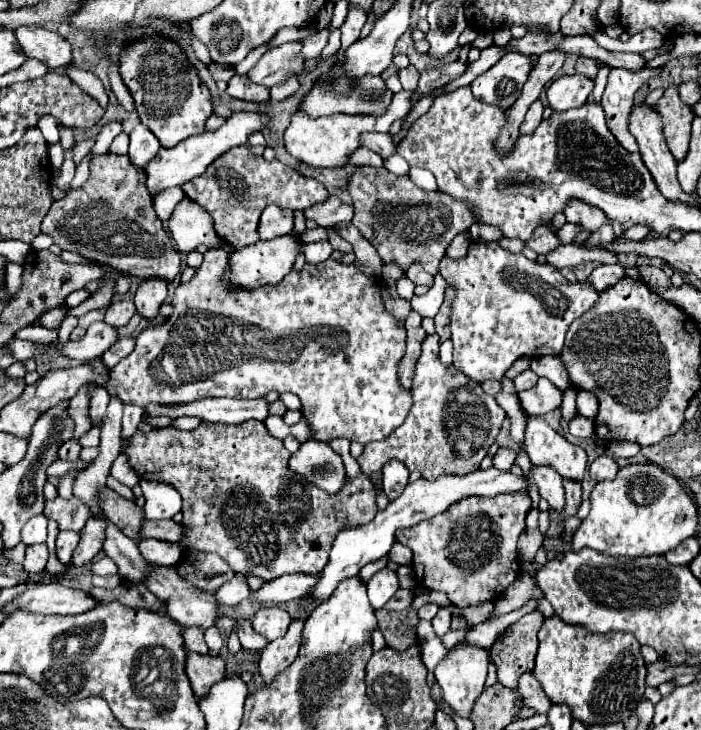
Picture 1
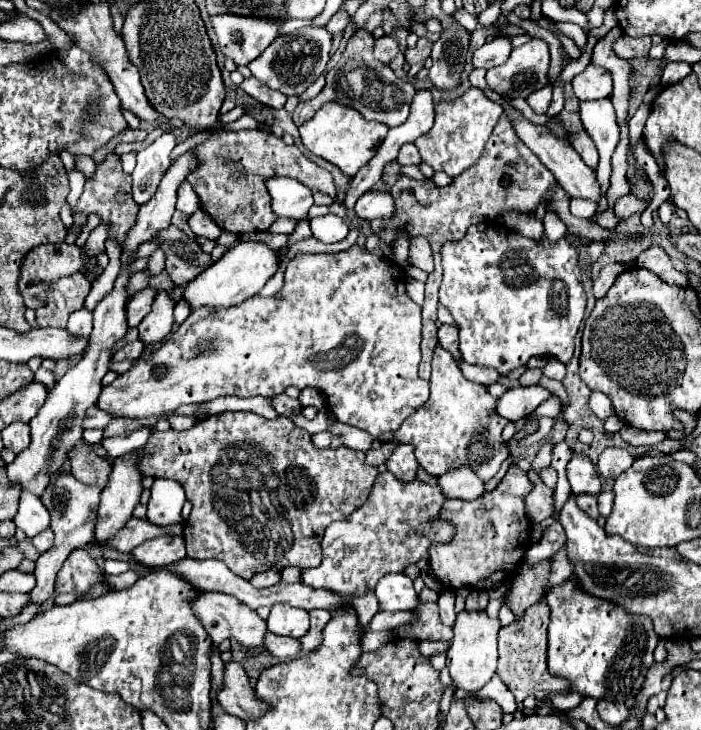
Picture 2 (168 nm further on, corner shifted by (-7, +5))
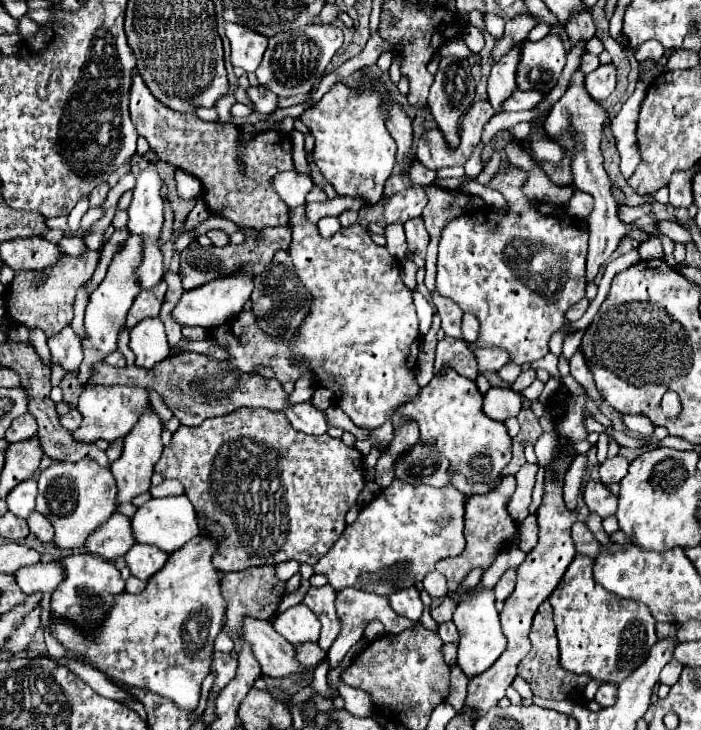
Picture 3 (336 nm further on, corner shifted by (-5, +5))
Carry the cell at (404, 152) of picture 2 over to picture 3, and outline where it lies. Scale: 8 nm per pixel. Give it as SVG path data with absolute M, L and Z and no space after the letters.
M413 164L411 172L409 172L409 178L411 178L411 184L419 184L419 186L431 186L437 178L437 172L429 170L429 168L423 168L421 164Z

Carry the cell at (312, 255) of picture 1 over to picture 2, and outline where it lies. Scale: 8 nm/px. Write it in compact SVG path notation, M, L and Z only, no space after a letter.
M327 214L327 216L321 216L321 218L311 218L309 222L311 222L313 236L323 244L341 242L341 240L345 240L345 236L349 232L347 222L339 216L333 216L333 214Z

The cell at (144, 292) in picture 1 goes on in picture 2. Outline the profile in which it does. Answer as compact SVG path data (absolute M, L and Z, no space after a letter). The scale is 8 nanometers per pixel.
M157 290L151 312L139 324L139 338L145 344L163 342L169 336L171 326L173 326L173 306L175 302L171 300L169 292Z

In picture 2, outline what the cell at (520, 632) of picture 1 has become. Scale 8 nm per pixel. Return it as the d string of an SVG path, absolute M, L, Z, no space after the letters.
M537 602L525 610L521 620L517 618L509 626L503 626L499 630L497 676L513 692L517 704L521 704L527 696L539 690L569 690L569 682L563 682L547 670L547 624L549 606L545 602Z

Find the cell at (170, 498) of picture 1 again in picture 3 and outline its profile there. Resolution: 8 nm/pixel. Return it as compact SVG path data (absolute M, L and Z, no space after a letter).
M165 496L165 498L151 498L145 502L141 508L131 518L131 528L135 542L139 544L151 544L157 546L159 550L173 554L179 548L183 548L191 538L199 534L199 524L197 524L197 512L193 504L187 500L187 496Z

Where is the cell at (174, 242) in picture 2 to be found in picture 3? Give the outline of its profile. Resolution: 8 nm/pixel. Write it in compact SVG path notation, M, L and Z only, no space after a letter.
M289 226L263 228L259 234L261 234L259 240L247 238L243 244L231 244L231 246L225 246L225 248L217 248L217 246L203 248L197 242L193 242L187 248L187 252L189 252L189 276L181 276L183 278L183 288L193 290L193 288L199 288L203 284L211 282L211 280L217 280L221 276L231 276L245 264L253 266L255 274L261 274L267 268L267 264L273 260L277 250L289 250L289 246L291 246L291 228Z

